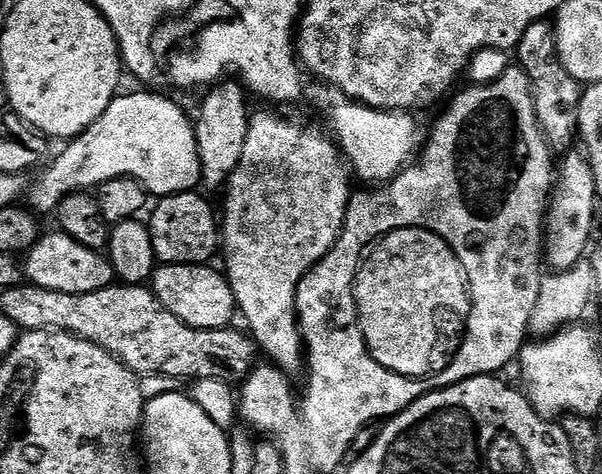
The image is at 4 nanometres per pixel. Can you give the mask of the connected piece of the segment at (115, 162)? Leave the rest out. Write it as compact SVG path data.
M143 92L147 94L120 93L101 112L101 116L83 134L70 139L63 151L56 153L50 159L47 171L39 178L35 186L34 209L40 215L58 211L64 198L70 194L94 191L105 180L132 178L145 187L148 195L156 199L167 198L171 194L185 194L194 191L203 181L201 176L201 156L197 156L197 136L194 121L163 92Z

